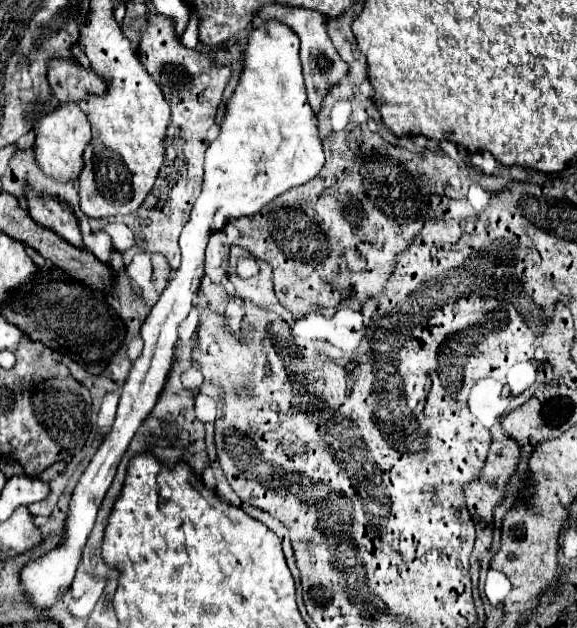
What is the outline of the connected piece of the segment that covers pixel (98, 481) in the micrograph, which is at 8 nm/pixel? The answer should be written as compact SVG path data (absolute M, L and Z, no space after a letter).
M265 20L255 26L247 38L239 82L225 104L225 116L219 124L219 136L207 148L203 190L195 202L191 220L187 222L179 238L183 254L181 266L171 276L165 292L151 308L145 324L141 326L145 350L141 358L133 362L129 378L123 384L111 434L101 442L97 454L93 456L73 490L63 524L63 542L45 556L27 562L19 572L19 584L25 596L29 596L35 612L51 608L69 590L75 570L81 562L81 552L93 530L97 510L111 486L121 456L125 454L137 428L157 402L157 396L163 392L163 384L173 362L173 350L179 338L177 326L189 316L193 298L205 274L205 246L211 230L223 228L231 216L239 218L261 212L261 206L271 202L275 196L315 178L323 164L325 156L317 130L317 118L307 102L303 84L299 36L279 20Z

